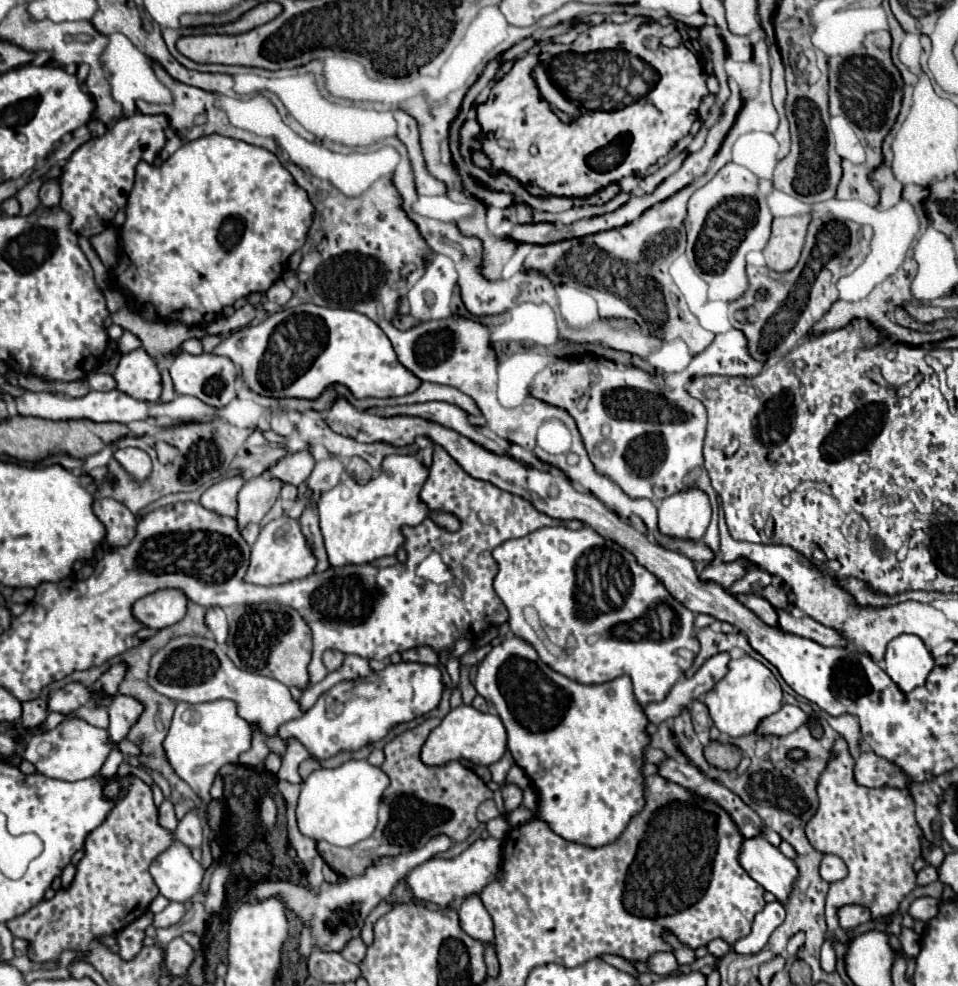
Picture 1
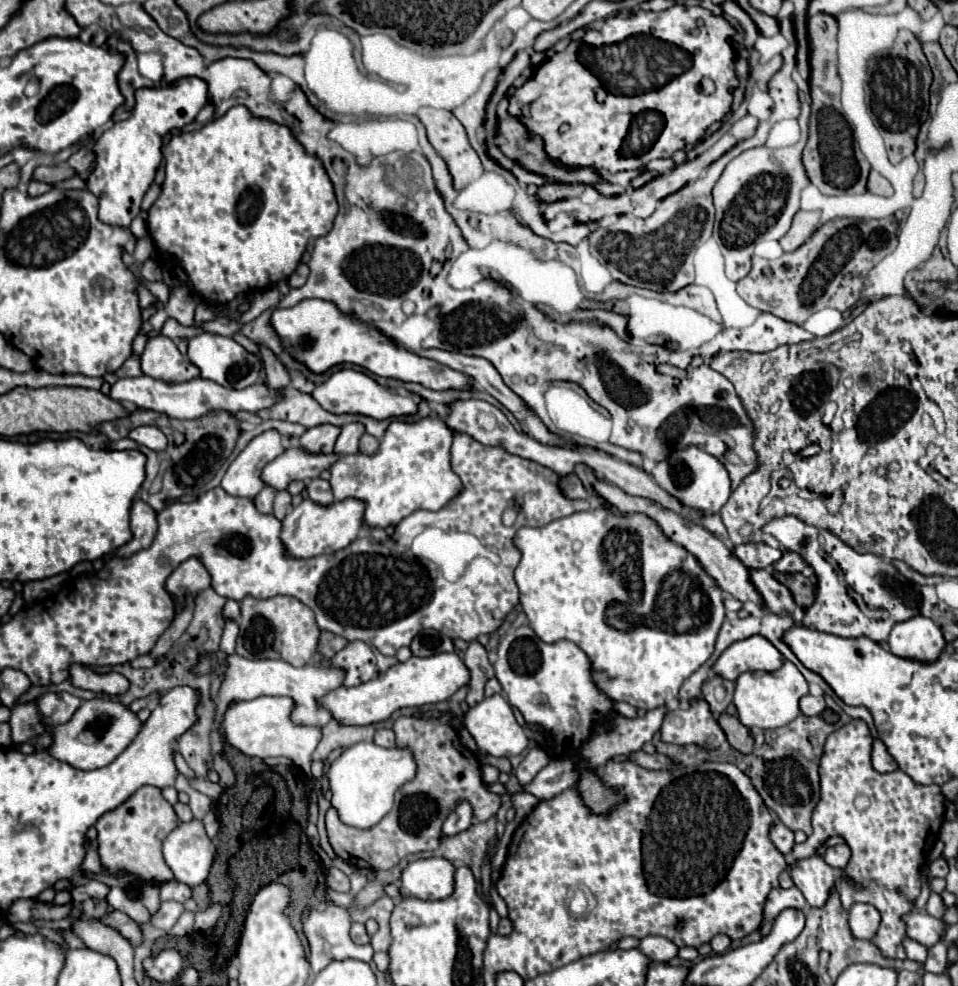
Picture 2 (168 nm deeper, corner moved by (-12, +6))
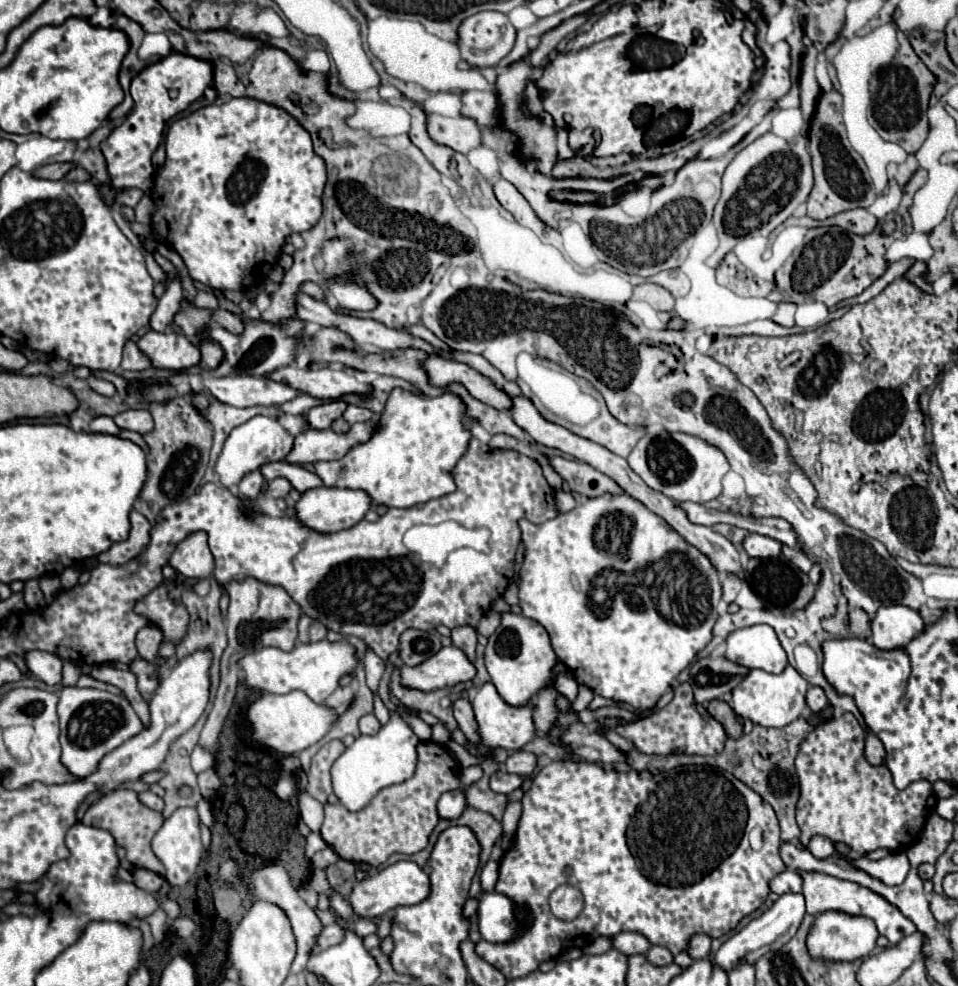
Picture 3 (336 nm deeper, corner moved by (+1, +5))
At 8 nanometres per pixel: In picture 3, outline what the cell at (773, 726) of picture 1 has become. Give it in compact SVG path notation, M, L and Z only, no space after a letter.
M809 687L809 691L807 691L807 709L813 711L813 713L819 713L825 707L825 703L827 703L827 699L825 699L823 689Z

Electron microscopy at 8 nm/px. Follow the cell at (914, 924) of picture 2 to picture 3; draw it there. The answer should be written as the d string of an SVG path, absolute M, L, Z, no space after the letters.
M797 871L797 873L803 879L803 897L805 897L807 913L811 913L811 915L831 909L831 911L843 911L849 915L871 917L879 929L879 935L885 935L891 945L897 945L903 937L913 935L917 931L917 927L895 905L889 905L889 901L885 901L881 895L877 895L857 883L843 881L843 879L837 879L827 873L819 873L819 871Z

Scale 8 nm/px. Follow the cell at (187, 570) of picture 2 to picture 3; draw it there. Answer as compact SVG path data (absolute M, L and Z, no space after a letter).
M193 533L181 541L169 559L169 565L189 579L207 579L213 571L213 557L205 533Z

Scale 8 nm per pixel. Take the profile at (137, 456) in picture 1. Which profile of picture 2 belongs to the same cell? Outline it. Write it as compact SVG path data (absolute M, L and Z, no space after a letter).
M142 424L142 426L136 426L130 430L130 438L152 450L166 450L166 436L160 428Z

